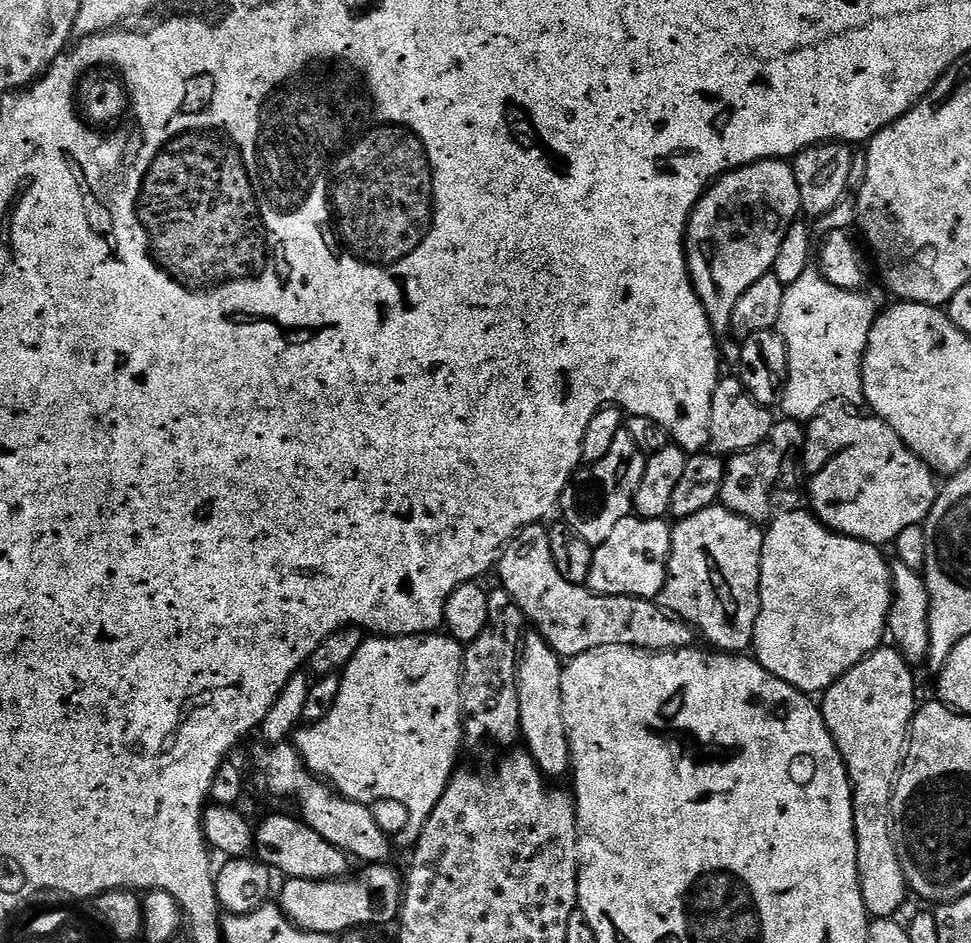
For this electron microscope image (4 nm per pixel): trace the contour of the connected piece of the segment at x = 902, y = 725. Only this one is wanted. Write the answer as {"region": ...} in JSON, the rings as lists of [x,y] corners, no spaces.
{"region":[[[881,646],[872,652],[862,662],[858,662],[842,678],[838,678],[823,693],[822,711],[824,713],[824,724],[828,732],[836,742],[841,753],[852,758],[861,752],[861,757],[881,756],[889,760],[892,766],[899,765],[902,760],[902,753],[906,748],[908,739],[908,727],[912,724],[912,717],[916,715],[918,699],[916,700],[916,680],[912,677],[909,663],[900,655],[899,651],[892,646]]]}

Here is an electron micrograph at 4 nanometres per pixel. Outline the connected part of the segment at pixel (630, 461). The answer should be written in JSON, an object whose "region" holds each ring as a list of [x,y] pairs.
{"region":[[[613,450],[597,464],[581,467],[568,481],[566,490],[560,495],[558,512],[564,515],[563,523],[578,539],[593,546],[606,542],[614,526],[633,515],[632,503],[644,472],[645,459],[645,453],[641,451],[630,454]]]}

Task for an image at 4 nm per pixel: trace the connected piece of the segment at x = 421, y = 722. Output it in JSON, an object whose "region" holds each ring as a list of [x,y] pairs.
{"region":[[[424,634],[419,636],[398,636],[395,638],[368,638],[363,641],[360,649],[350,658],[350,662],[342,669],[338,698],[326,714],[311,726],[304,726],[295,733],[294,747],[300,753],[304,767],[313,776],[323,778],[335,791],[346,800],[354,800],[357,804],[371,806],[378,800],[393,800],[402,802],[408,811],[408,822],[413,829],[419,830],[430,818],[434,806],[438,806],[438,798],[446,790],[448,780],[457,771],[456,755],[460,752],[460,736],[462,740],[462,673],[464,670],[464,648],[459,640],[452,639],[447,634]]]}

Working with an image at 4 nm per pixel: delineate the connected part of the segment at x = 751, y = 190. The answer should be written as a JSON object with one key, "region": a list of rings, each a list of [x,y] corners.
{"region":[[[787,159],[760,160],[756,164],[747,164],[744,168],[725,172],[700,197],[688,220],[684,250],[688,271],[697,293],[702,294],[704,309],[708,321],[712,323],[713,332],[723,334],[731,329],[732,311],[734,306],[738,306],[738,298],[742,298],[742,294],[746,294],[754,282],[771,273],[774,258],[778,258],[778,250],[782,247],[782,238],[786,238],[800,215],[798,182]]]}

